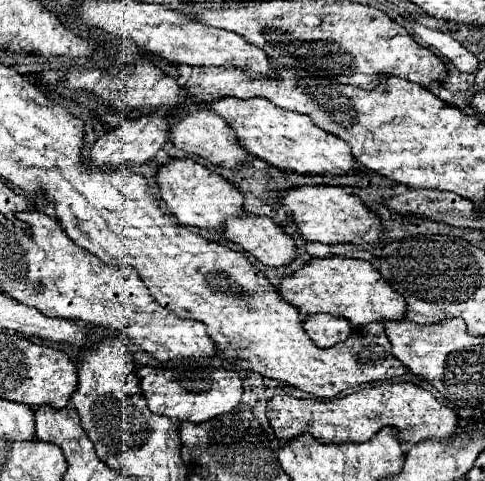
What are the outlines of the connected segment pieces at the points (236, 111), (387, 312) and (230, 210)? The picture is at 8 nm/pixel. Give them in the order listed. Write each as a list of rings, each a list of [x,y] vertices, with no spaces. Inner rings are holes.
[[[227,97],[209,103],[209,107],[237,131],[241,145],[251,155],[267,161],[277,169],[293,171],[301,175],[325,175],[325,177],[363,173],[363,167],[355,161],[351,153],[351,147],[347,147],[343,139],[319,129],[307,115],[279,109],[263,97],[245,99],[245,101]]]
[[[311,259],[311,263],[301,267],[293,277],[281,279],[279,293],[287,303],[297,307],[303,317],[315,313],[331,313],[347,319],[353,327],[373,321],[399,321],[407,313],[407,301],[389,287],[383,275],[369,261],[361,259]]]
[[[173,159],[171,163],[163,165],[157,175],[159,195],[167,203],[167,209],[177,217],[181,225],[187,227],[203,227],[223,231],[227,217],[243,217],[243,193],[231,185],[219,173],[191,161],[191,159]]]

